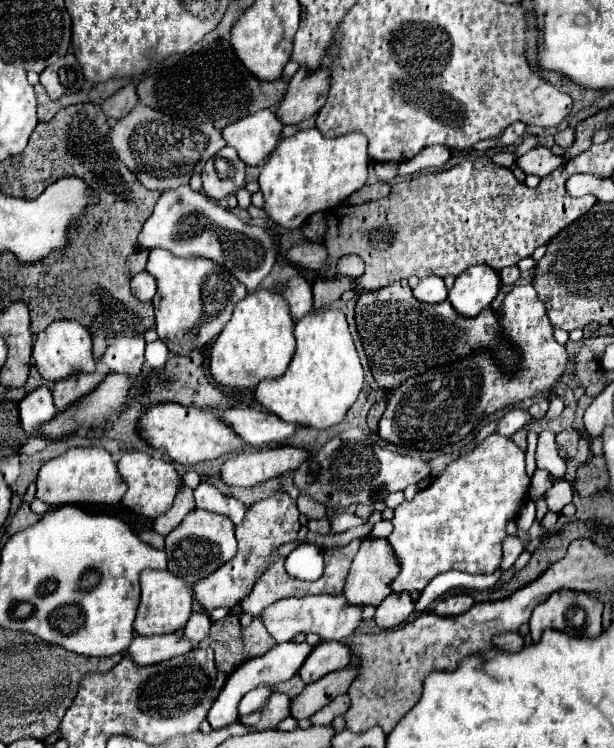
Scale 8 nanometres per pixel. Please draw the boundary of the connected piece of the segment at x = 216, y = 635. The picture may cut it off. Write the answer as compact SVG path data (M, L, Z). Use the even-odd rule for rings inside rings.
M228 614L224 620L212 622L208 634L208 646L216 652L216 668L230 674L240 660L244 660L244 650L240 642L240 620L236 614Z

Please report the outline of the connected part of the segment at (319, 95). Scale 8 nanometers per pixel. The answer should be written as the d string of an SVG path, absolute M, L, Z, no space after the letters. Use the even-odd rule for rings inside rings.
M300 68L288 82L286 94L276 106L276 116L282 124L300 124L318 114L328 94L328 70L308 72Z

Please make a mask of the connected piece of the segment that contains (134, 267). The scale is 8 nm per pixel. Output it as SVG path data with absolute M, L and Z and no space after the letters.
M142 248L142 250L138 250L130 260L128 260L128 276L134 276L134 274L138 274L138 272L142 272L144 268L146 268L146 260L148 260L148 250L146 248Z

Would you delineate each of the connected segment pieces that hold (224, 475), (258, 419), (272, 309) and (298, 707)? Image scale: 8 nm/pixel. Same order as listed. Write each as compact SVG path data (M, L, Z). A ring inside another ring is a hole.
M292 446L240 452L222 464L220 478L228 486L254 486L294 472L306 458L306 450Z
M230 408L222 410L222 416L224 422L228 422L248 446L278 444L296 434L300 428L298 424L280 420L272 412L262 412L256 408Z
M258 288L248 292L248 296L234 306L230 322L212 344L210 374L222 386L252 390L264 378L282 376L294 356L294 350L294 320L286 298L280 292Z
M346 666L342 670L336 670L336 674L328 674L318 682L304 686L304 690L292 698L292 716L298 720L310 718L312 714L328 706L332 698L346 692L354 678L356 678L356 668Z

